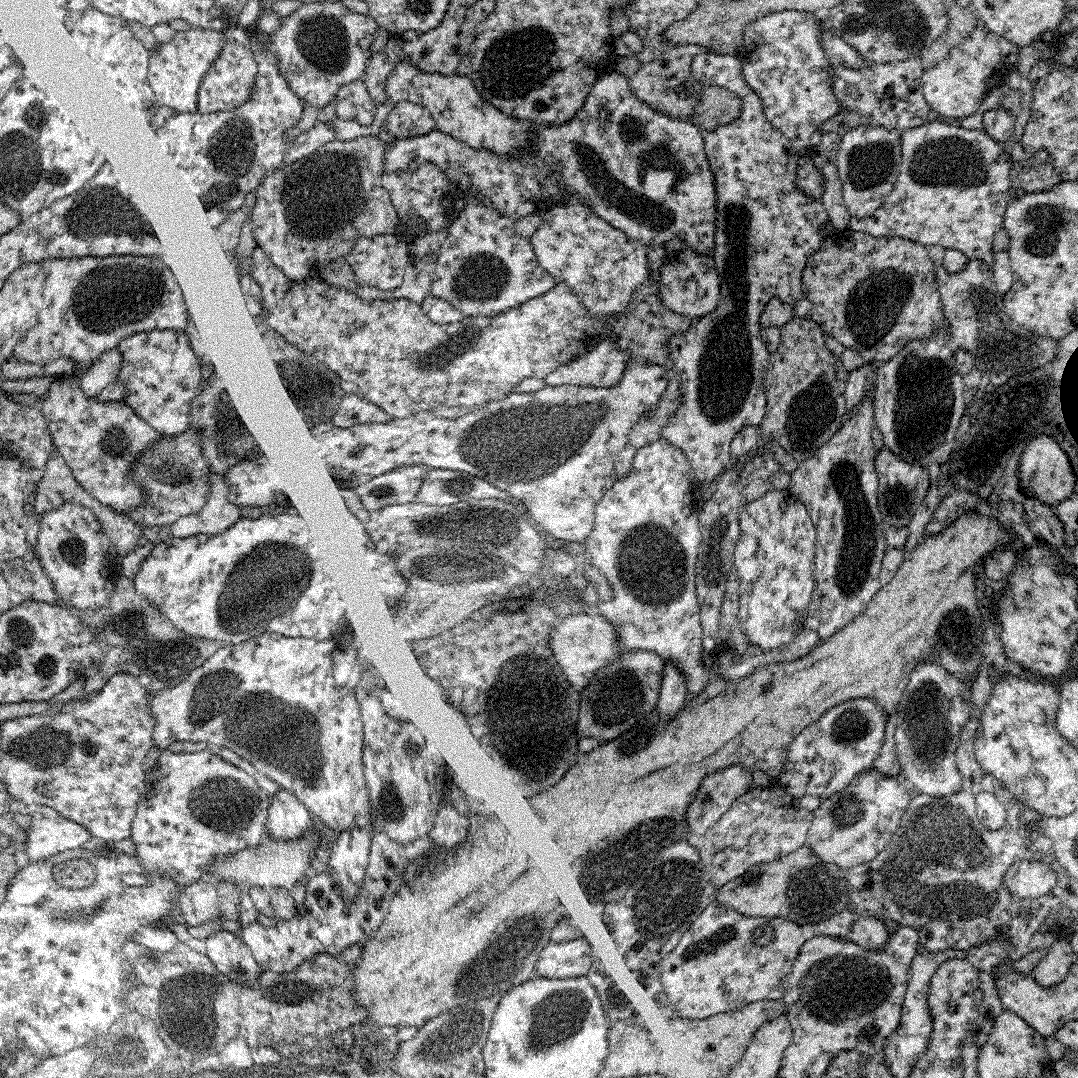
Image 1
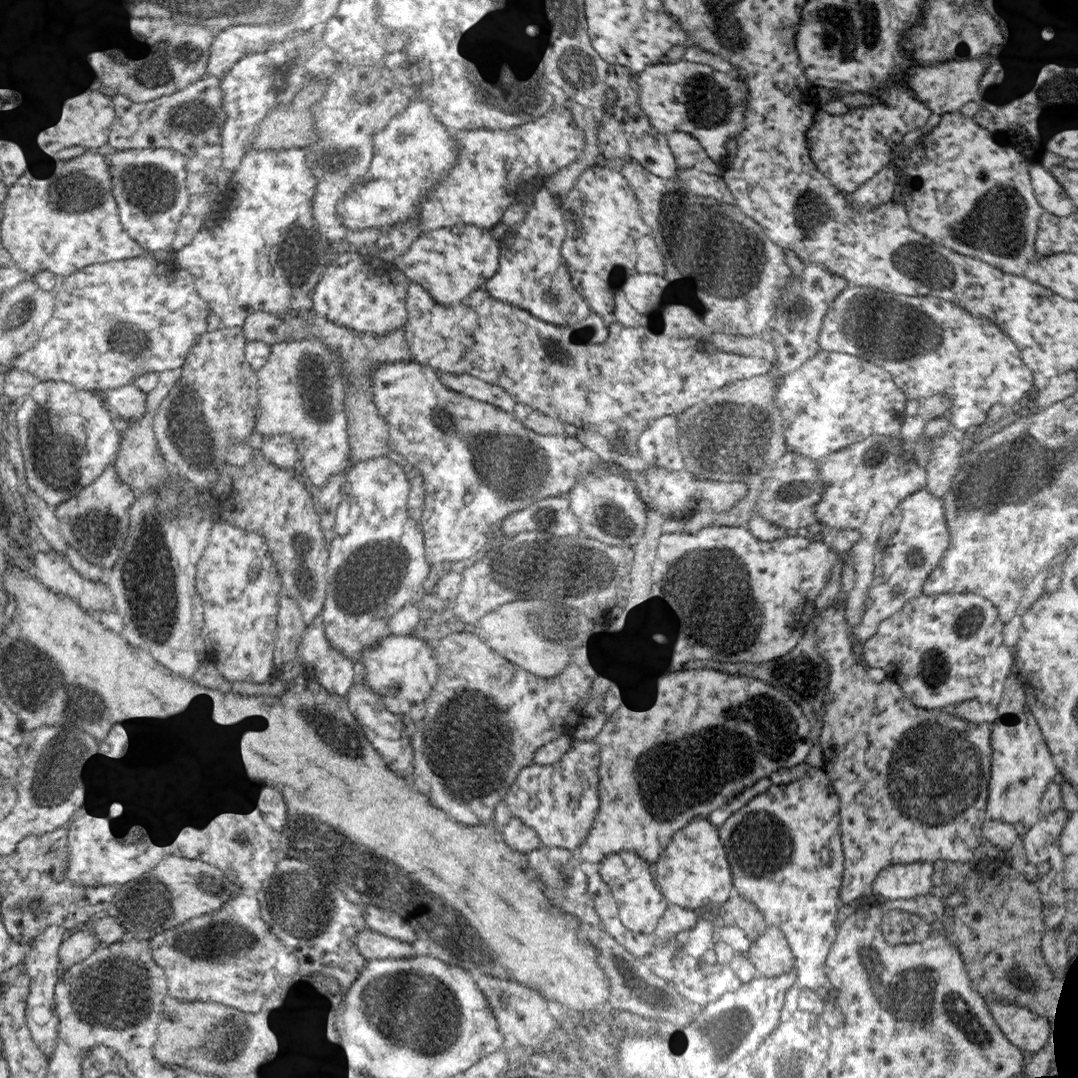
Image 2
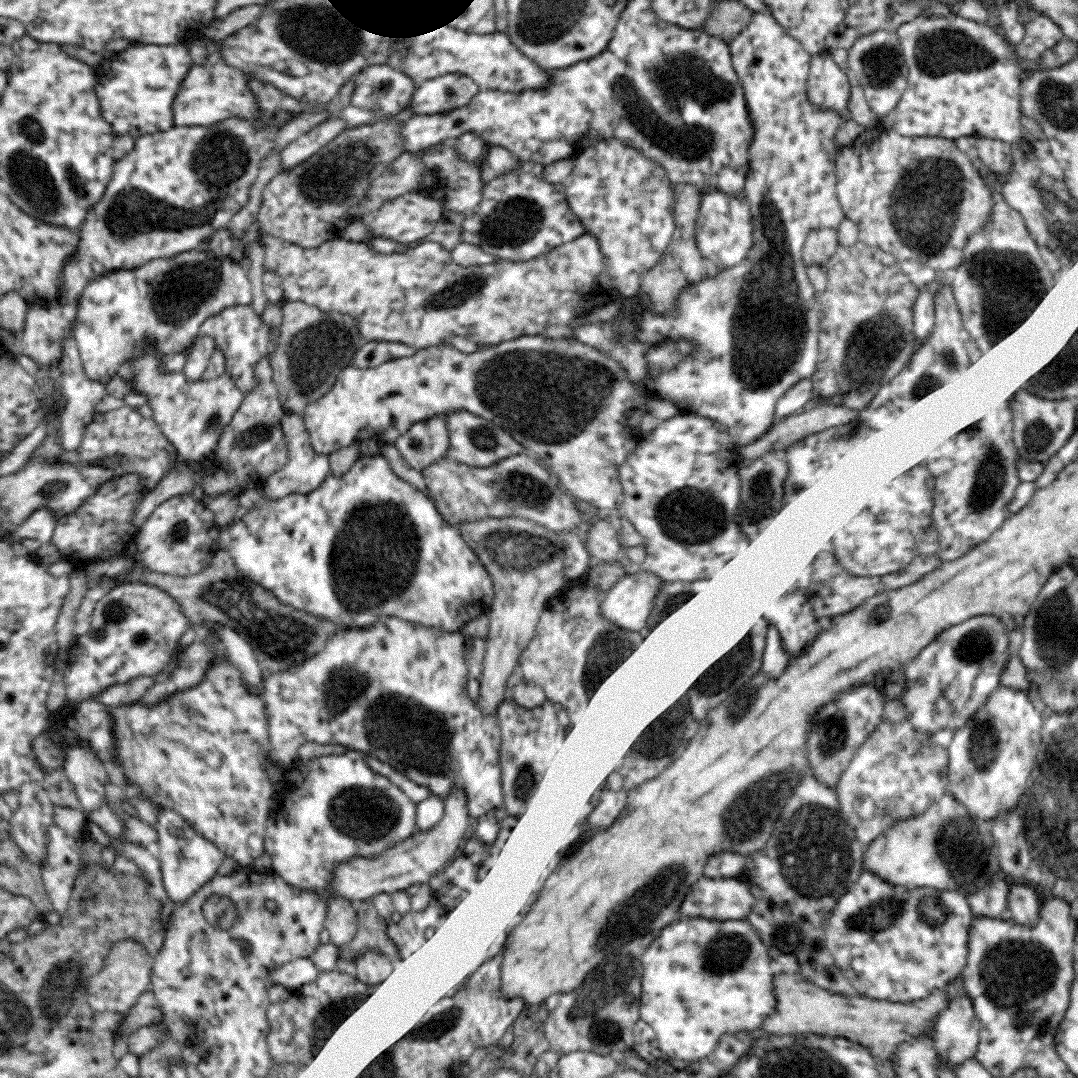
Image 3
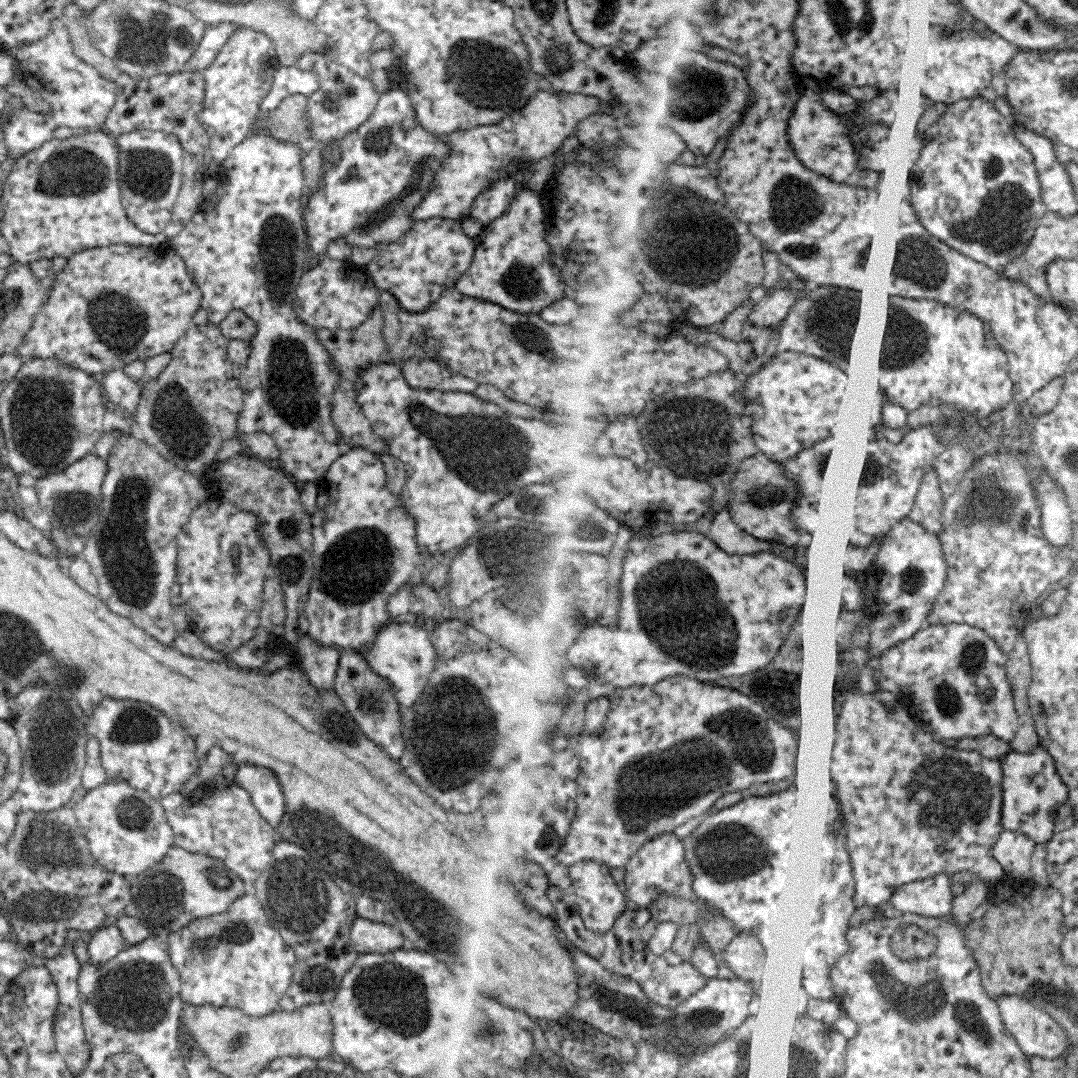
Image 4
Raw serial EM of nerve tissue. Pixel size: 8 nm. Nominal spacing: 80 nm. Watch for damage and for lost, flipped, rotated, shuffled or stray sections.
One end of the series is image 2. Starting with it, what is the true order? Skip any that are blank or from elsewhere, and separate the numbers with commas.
2, 4, 1, 3

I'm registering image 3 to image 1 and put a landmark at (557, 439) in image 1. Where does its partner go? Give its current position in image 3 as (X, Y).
(574, 397)

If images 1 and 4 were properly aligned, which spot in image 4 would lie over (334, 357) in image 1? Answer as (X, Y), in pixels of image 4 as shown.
(653, 388)

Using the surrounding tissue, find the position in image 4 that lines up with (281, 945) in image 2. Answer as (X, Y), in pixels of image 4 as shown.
(281, 941)

